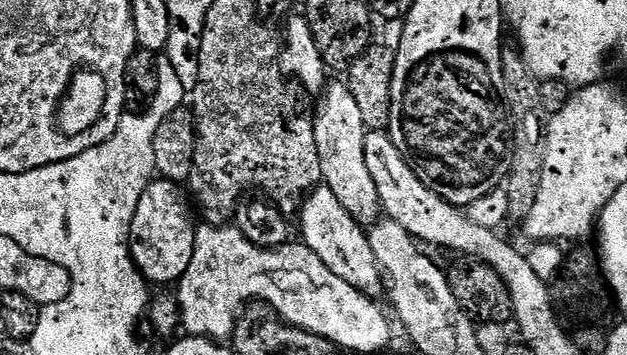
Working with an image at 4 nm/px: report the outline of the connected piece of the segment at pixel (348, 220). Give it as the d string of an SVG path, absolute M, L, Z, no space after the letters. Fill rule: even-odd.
M317 187L305 199L301 214L303 243L312 248L324 260L325 266L332 269L336 276L340 276L342 280L347 280L359 288L370 288L366 286L382 278L382 272L374 258L367 231L331 188Z

